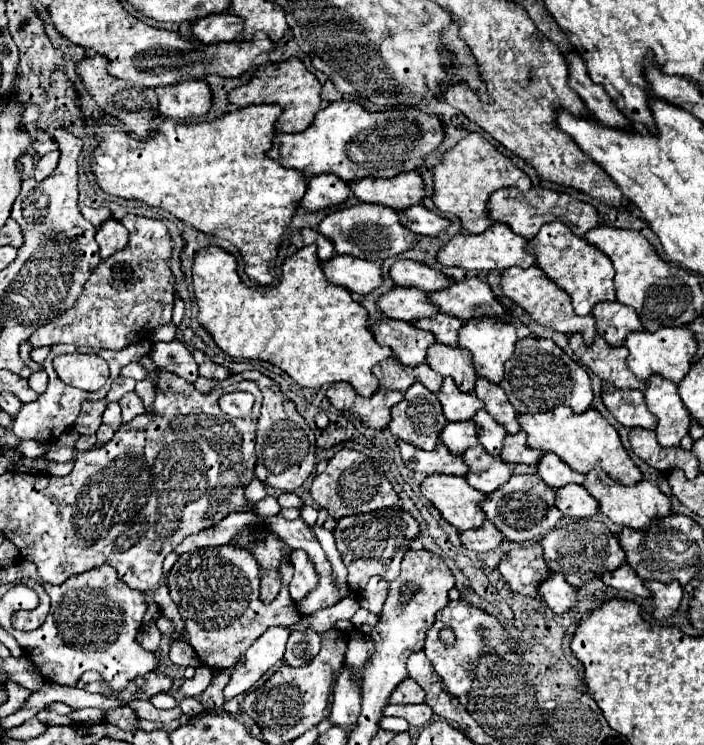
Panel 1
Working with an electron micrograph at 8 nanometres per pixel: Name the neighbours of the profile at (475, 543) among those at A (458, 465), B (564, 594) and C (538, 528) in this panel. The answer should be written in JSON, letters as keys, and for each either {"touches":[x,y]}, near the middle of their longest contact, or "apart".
{"A":"apart","B":"apart","C":{"touches":[497,528]}}

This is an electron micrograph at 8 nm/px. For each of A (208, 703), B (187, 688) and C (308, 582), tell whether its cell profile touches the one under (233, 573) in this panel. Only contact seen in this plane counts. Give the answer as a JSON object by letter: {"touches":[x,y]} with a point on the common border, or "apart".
{"A":{"touches":[231,665]},"B":{"touches":[208,667]},"C":{"touches":[290,583]}}

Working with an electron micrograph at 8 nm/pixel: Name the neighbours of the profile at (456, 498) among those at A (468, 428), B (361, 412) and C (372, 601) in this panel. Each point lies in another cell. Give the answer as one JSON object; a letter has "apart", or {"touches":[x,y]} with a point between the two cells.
{"A":"apart","B":"apart","C":"apart"}

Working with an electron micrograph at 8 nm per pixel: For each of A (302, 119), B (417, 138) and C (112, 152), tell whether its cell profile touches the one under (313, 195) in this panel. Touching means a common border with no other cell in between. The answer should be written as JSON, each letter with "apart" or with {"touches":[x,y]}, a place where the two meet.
{"A":"apart","B":{"touches":[330,174]},"C":{"touches":[304,192]}}

